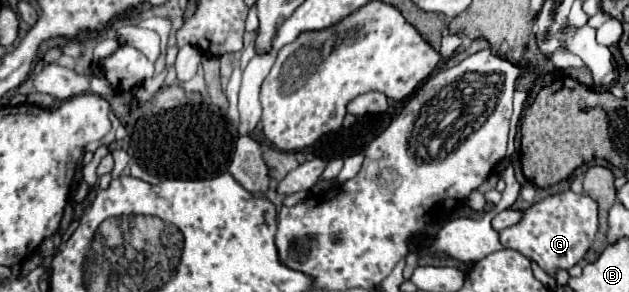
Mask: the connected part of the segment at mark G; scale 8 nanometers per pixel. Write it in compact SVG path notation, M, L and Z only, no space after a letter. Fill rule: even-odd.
M568 190L568 192L548 196L536 204L532 204L524 212L524 218L518 224L504 228L500 232L500 242L504 248L518 250L524 256L528 256L530 260L538 262L538 266L546 274L554 276L558 268L568 270L584 258L584 254L588 252L588 248L594 242L596 230L598 230L596 202L586 194L574 194Z

